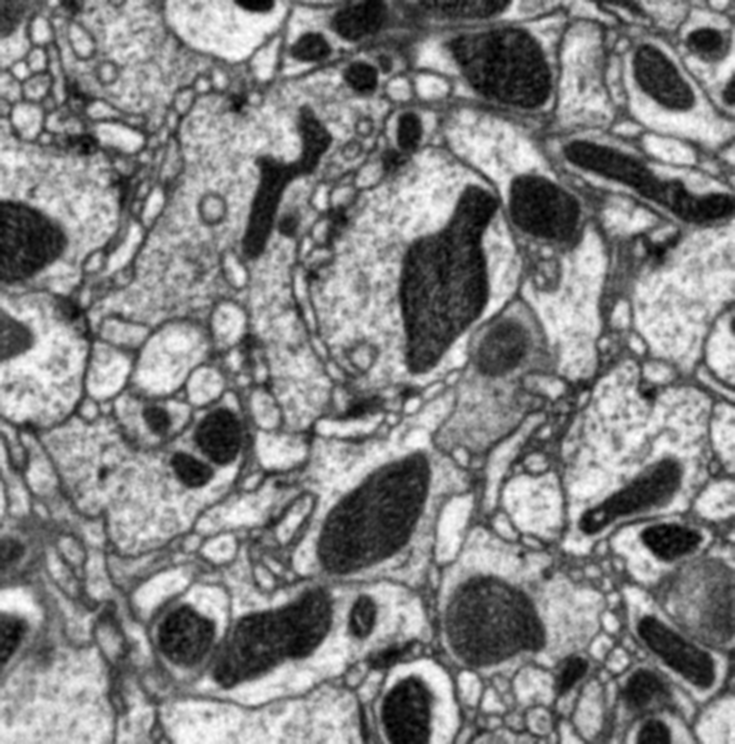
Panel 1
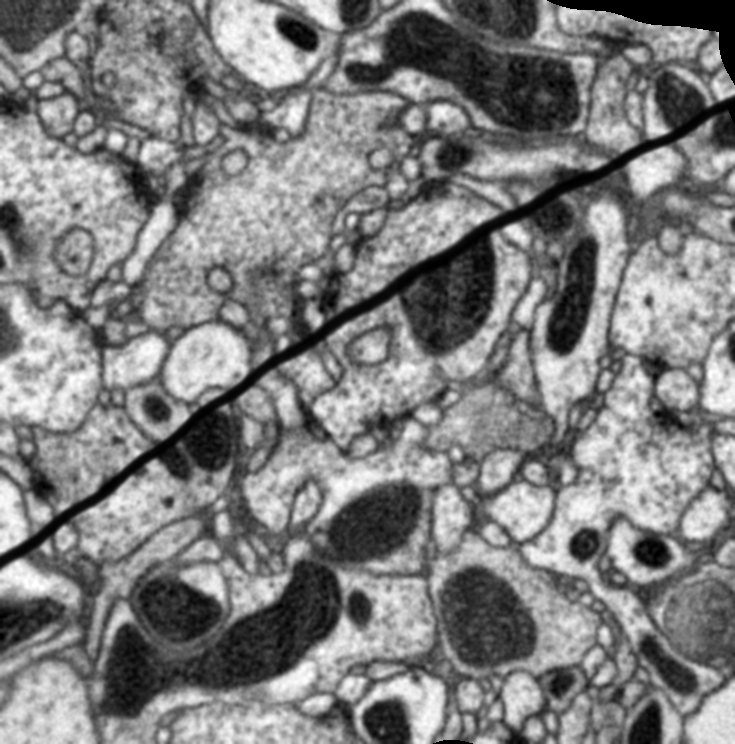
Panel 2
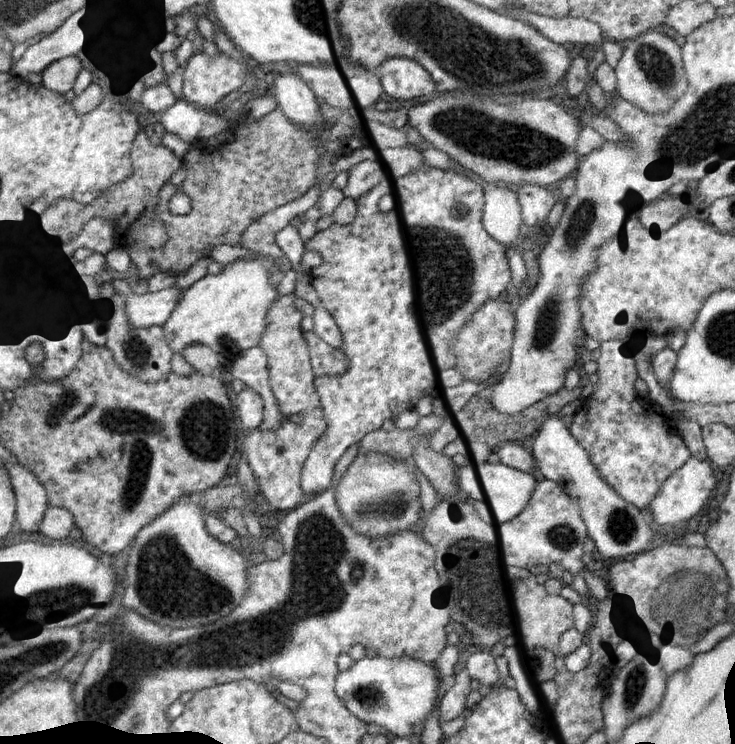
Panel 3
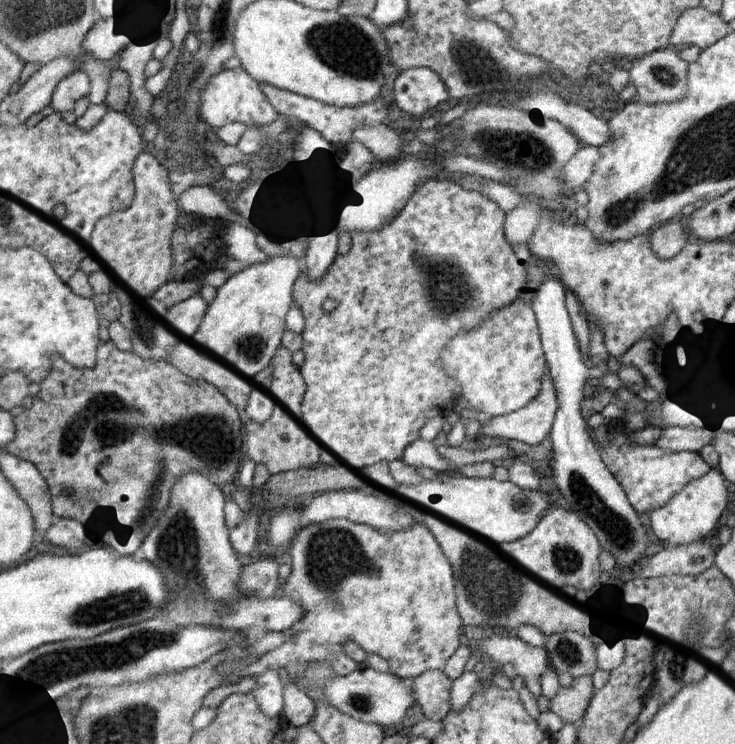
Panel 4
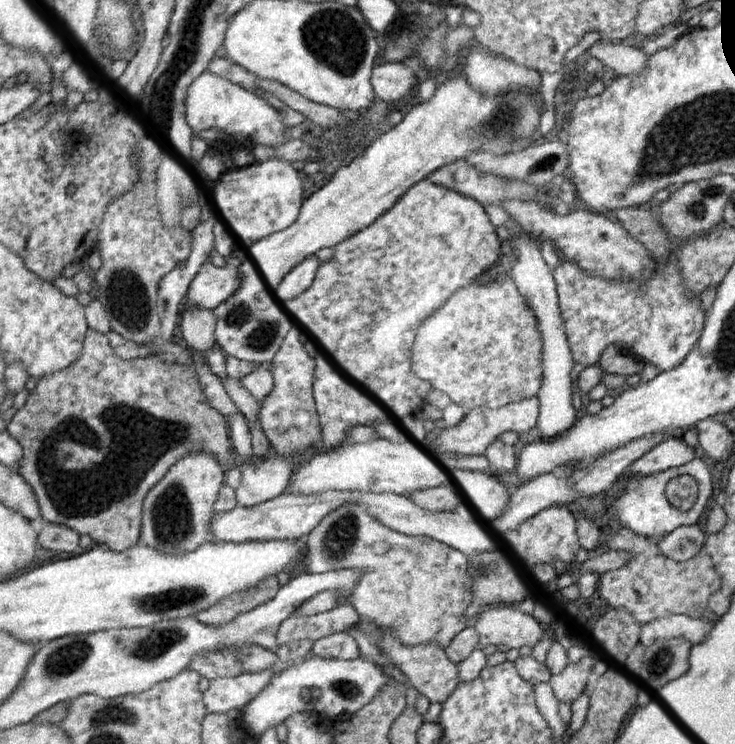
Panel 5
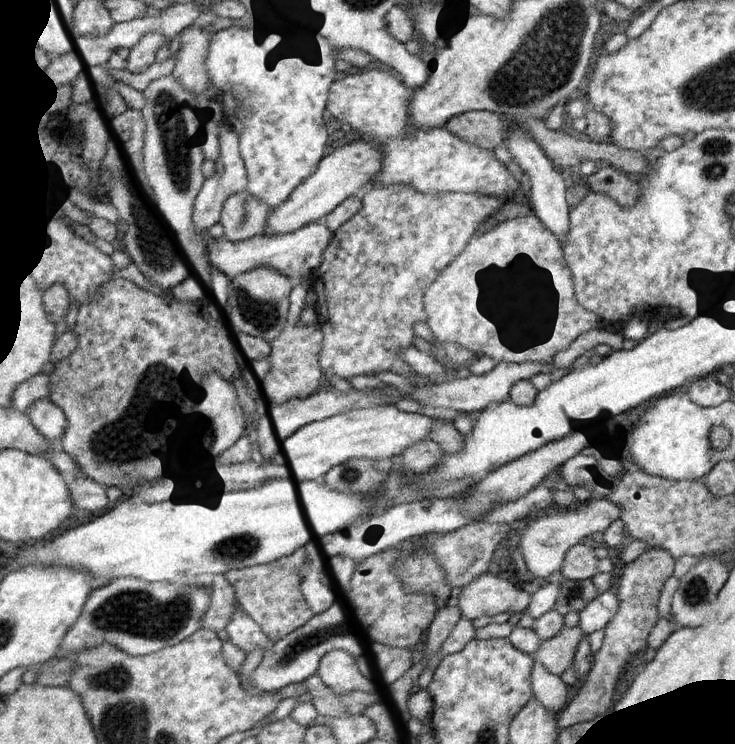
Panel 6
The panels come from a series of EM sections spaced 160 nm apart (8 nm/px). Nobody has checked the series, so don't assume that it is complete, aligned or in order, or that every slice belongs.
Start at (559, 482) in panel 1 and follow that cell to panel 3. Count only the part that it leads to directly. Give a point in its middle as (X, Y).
(497, 494)

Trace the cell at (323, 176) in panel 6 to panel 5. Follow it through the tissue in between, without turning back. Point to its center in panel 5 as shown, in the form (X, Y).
(457, 121)

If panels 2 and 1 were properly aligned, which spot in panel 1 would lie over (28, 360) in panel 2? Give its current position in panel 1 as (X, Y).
(16, 351)

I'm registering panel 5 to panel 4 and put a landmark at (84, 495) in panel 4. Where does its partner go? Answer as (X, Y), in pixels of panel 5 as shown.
(76, 503)

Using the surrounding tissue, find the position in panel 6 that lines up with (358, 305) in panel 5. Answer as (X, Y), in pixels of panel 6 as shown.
(383, 256)

